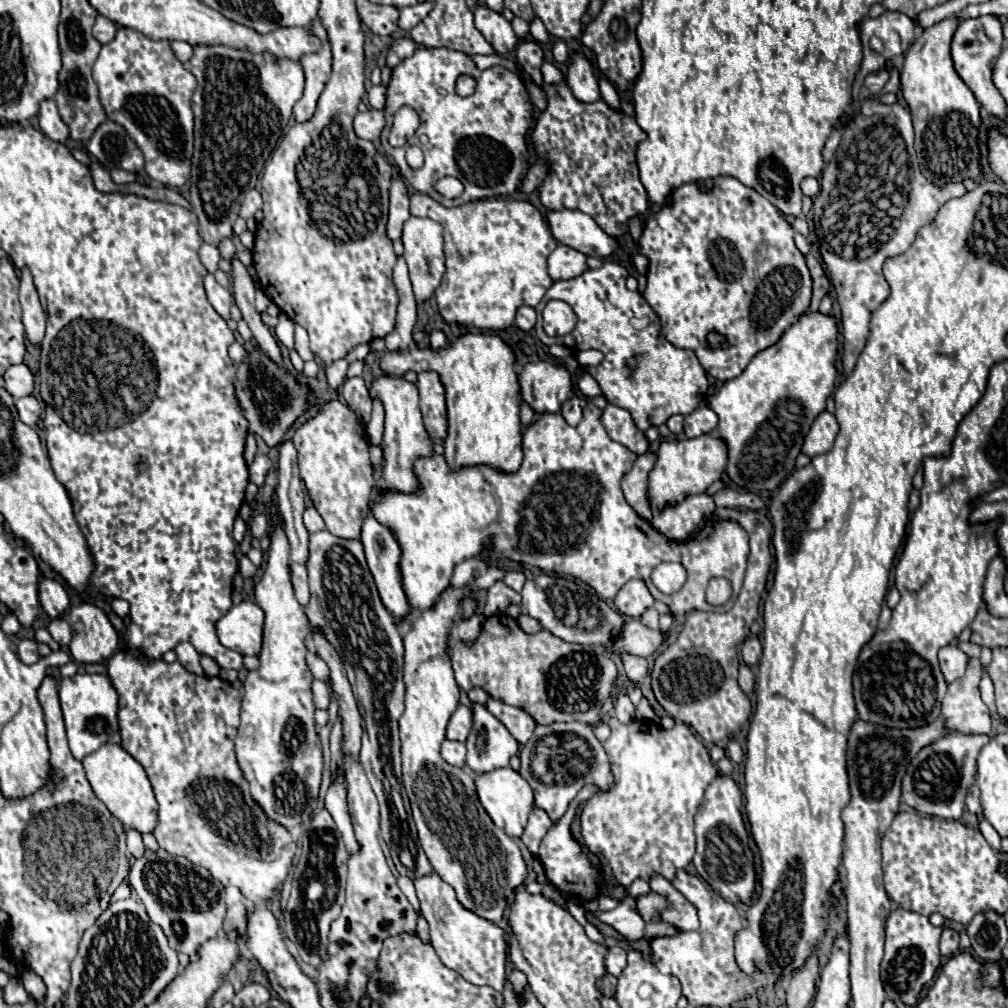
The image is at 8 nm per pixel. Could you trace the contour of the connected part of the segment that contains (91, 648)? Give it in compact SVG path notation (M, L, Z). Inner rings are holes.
M85 601L71 608L67 618L73 628L69 652L75 662L105 662L117 652L119 636L111 626L107 614L94 603Z

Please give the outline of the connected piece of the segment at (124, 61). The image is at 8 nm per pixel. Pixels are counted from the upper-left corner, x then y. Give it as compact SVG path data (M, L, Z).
M117 28L111 42L103 44L99 58L93 66L93 78L99 86L99 100L109 120L115 120L127 130L131 140L141 148L145 156L145 172L165 186L179 188L189 178L193 156L193 110L191 94L195 90L195 76L183 68L183 64L171 52L167 40L151 40L135 30Z

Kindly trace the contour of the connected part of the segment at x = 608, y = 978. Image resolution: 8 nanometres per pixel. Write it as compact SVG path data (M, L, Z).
M605 974L601 980L597 980L597 988L605 996L615 996L615 984L617 984L617 978L611 974Z

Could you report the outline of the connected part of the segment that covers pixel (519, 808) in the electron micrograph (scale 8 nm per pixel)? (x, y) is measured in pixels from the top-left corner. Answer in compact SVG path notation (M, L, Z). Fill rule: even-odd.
M497 768L493 772L485 772L481 776L475 778L475 786L477 786L477 794L479 800L483 804L483 808L487 810L487 814L491 816L491 820L505 830L507 836L511 838L521 838L527 818L531 814L531 808L535 806L533 802L533 790L531 786L521 778L519 772L515 772L513 768Z

